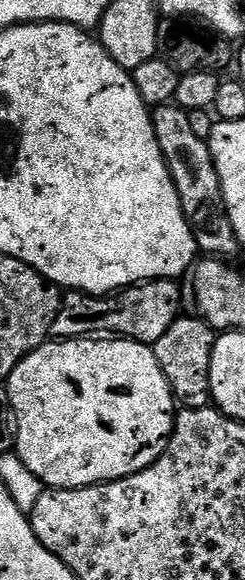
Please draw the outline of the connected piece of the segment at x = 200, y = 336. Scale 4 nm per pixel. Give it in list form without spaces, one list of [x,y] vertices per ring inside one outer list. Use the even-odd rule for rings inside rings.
[[[180,316],[173,324],[169,324],[169,332],[165,332],[165,336],[161,336],[161,340],[154,342],[153,349],[157,356],[157,364],[161,364],[161,372],[165,372],[165,380],[169,380],[169,388],[175,394],[176,403],[180,407],[202,410],[212,405],[209,364],[213,360],[216,337],[217,332],[205,319],[198,316],[192,316],[192,318]]]

